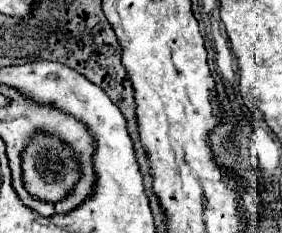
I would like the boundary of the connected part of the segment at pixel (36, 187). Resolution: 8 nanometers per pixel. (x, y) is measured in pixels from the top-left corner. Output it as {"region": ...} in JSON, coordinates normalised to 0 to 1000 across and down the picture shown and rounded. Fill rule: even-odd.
{"region":[[[124,579],[124,597],[74,657],[82,781],[96,820],[135,858],[202,871],[259,820],[266,777],[280,768],[280,717],[252,665],[245,622],[230,622],[202,588]],[[145,725],[191,725],[149,734]]]}

